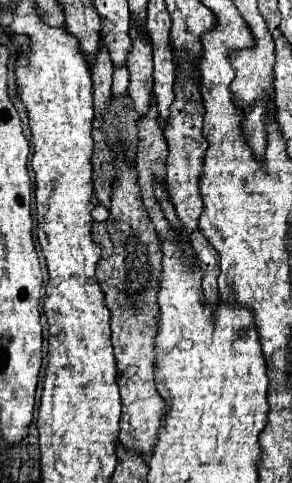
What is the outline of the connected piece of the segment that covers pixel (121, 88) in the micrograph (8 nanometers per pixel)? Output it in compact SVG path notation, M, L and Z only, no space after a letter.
M126 65L114 67L112 93L126 93L126 91L128 91L128 69L126 69Z

